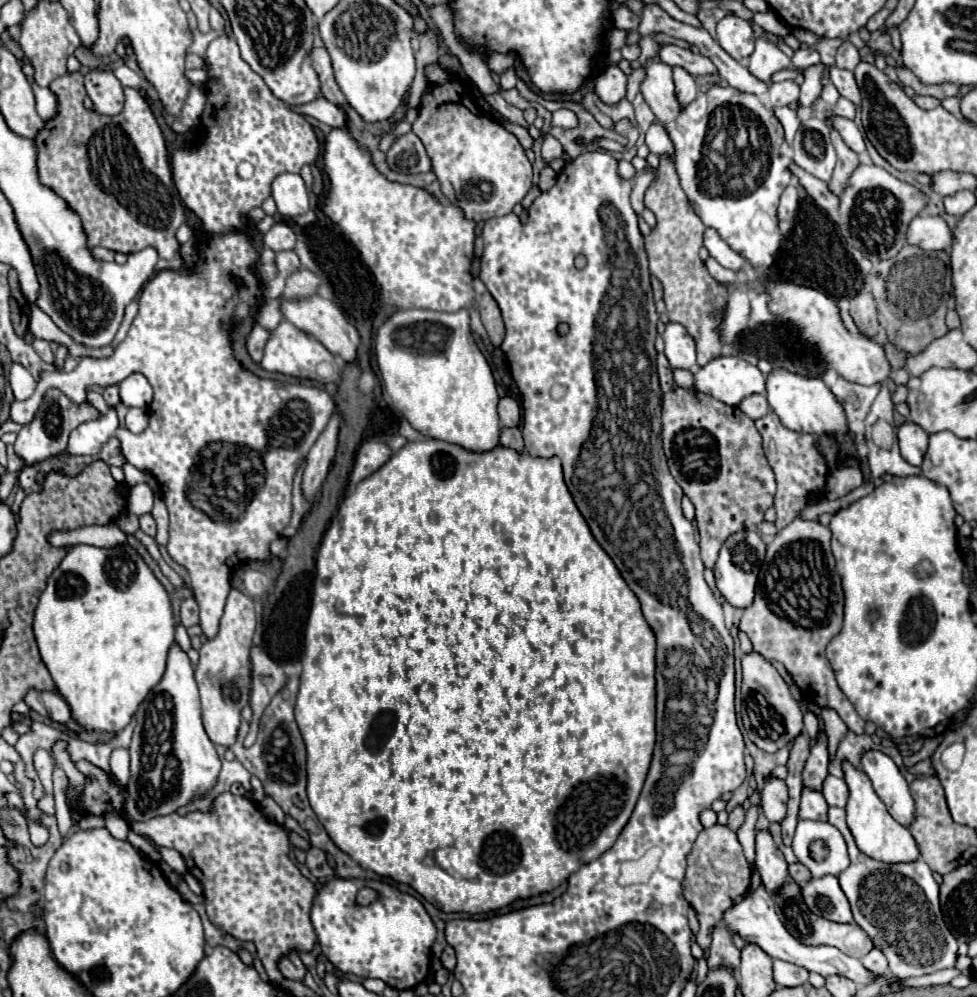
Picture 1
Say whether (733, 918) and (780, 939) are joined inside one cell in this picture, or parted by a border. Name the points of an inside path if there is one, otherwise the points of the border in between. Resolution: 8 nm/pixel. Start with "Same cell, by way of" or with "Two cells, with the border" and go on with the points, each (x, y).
Same cell, by way of (741, 924), (776, 943)

